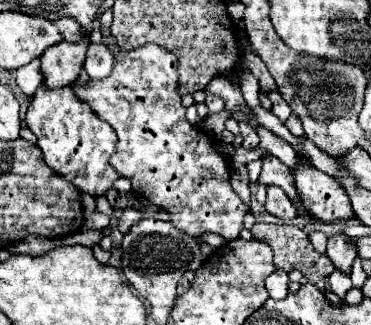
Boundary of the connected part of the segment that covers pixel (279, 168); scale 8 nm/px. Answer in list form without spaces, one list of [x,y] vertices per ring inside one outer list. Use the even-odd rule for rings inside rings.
[[[264,155],[262,157],[262,175],[258,177],[258,181],[260,179],[262,179],[264,185],[280,185],[286,191],[286,195],[294,201],[298,213],[306,215],[306,211],[298,203],[296,187],[294,187],[294,181],[292,181],[292,173],[290,173],[290,169],[278,157],[274,157],[274,155]]]

